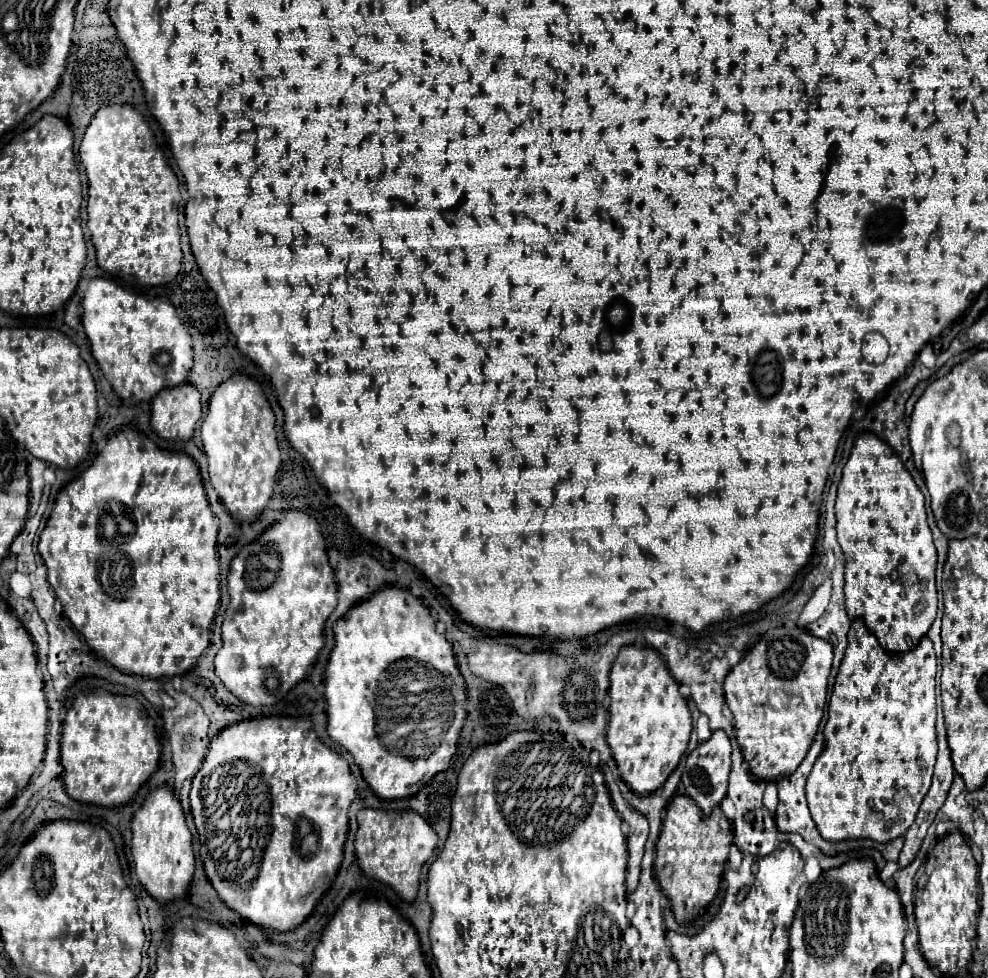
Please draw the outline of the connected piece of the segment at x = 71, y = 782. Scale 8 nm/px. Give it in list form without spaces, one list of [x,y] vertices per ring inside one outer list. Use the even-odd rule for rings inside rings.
[[[94,691],[88,695],[80,695],[74,705],[66,713],[66,721],[62,727],[62,747],[60,759],[64,767],[64,787],[72,799],[82,803],[102,805],[102,807],[122,807],[134,799],[138,789],[150,779],[150,775],[158,769],[160,761],[160,741],[154,729],[154,721],[146,715],[144,707],[134,697],[110,695],[104,691]]]

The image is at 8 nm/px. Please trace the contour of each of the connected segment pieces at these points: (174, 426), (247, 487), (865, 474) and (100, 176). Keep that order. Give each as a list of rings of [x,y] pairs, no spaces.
[[[190,383],[164,389],[152,401],[152,429],[158,433],[158,437],[166,441],[190,441],[194,437],[198,419],[200,419],[200,391]]]
[[[234,375],[212,393],[212,399],[208,403],[208,413],[202,423],[202,443],[210,463],[208,467],[210,483],[216,489],[222,503],[226,505],[228,513],[232,515],[236,523],[254,521],[266,509],[272,497],[276,471],[280,467],[280,449],[276,441],[276,431],[274,431],[274,411],[270,409],[262,387],[254,379],[246,375]]]
[[[864,433],[844,467],[836,499],[838,543],[846,557],[846,611],[850,619],[864,619],[868,629],[876,633],[880,645],[888,653],[904,653],[920,643],[936,617],[936,547],[926,521],[924,495],[916,487],[912,475],[904,469],[900,457],[878,437]]]
[[[132,105],[102,107],[86,127],[80,161],[90,181],[88,197],[88,229],[98,253],[98,265],[114,277],[146,287],[170,283],[182,263],[180,233],[178,233],[178,203],[180,189],[174,171],[164,153],[156,147],[154,135],[144,117]]]

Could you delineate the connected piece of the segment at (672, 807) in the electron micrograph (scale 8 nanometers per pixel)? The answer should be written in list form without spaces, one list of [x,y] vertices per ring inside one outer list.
[[[676,795],[668,803],[666,819],[656,845],[654,875],[670,901],[674,919],[680,925],[696,919],[700,909],[708,907],[718,895],[732,839],[732,825],[720,807],[714,807],[712,815],[706,817],[688,795]]]

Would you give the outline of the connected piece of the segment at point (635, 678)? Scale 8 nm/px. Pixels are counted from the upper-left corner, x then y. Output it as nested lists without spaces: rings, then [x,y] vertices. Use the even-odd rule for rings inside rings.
[[[634,645],[620,649],[610,671],[608,695],[612,703],[610,703],[610,721],[608,721],[606,741],[620,769],[620,777],[636,795],[654,793],[656,789],[660,789],[660,785],[666,783],[666,779],[676,769],[682,753],[688,747],[690,731],[692,731],[692,715],[688,711],[686,699],[678,693],[678,683],[670,675],[660,653],[648,647],[634,647]]]

